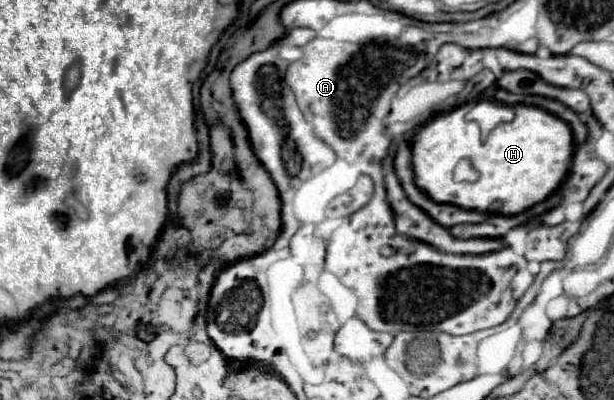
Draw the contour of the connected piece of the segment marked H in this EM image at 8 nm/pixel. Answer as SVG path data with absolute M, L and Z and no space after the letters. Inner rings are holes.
M461 105L447 113L439 113L433 119L429 119L415 135L415 141L411 147L413 149L413 157L411 157L413 175L415 175L417 187L425 191L429 199L435 199L435 203L449 203L449 205L457 205L457 207L479 211L479 213L517 215L517 213L527 211L535 203L541 203L559 187L559 183L567 175L567 167L573 155L573 133L571 133L571 127L563 123L563 119L543 111L541 107L515 105L513 121L497 125L489 133L489 139L481 141L481 147L477 147L475 151L473 139L469 143L465 141L467 137L473 137L473 133L463 133L463 119L465 119L467 109L469 105ZM461 159L469 159L473 169L479 173L479 179L475 183L457 183L453 179L453 169Z

